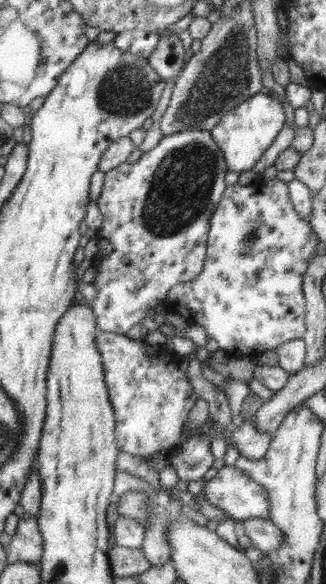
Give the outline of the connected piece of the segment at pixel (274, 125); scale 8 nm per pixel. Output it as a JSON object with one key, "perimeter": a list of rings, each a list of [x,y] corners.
{"perimeter":[[[261,92],[224,114],[210,133],[217,146],[223,151],[228,171],[240,174],[254,169],[285,123],[282,104],[273,95]]]}

